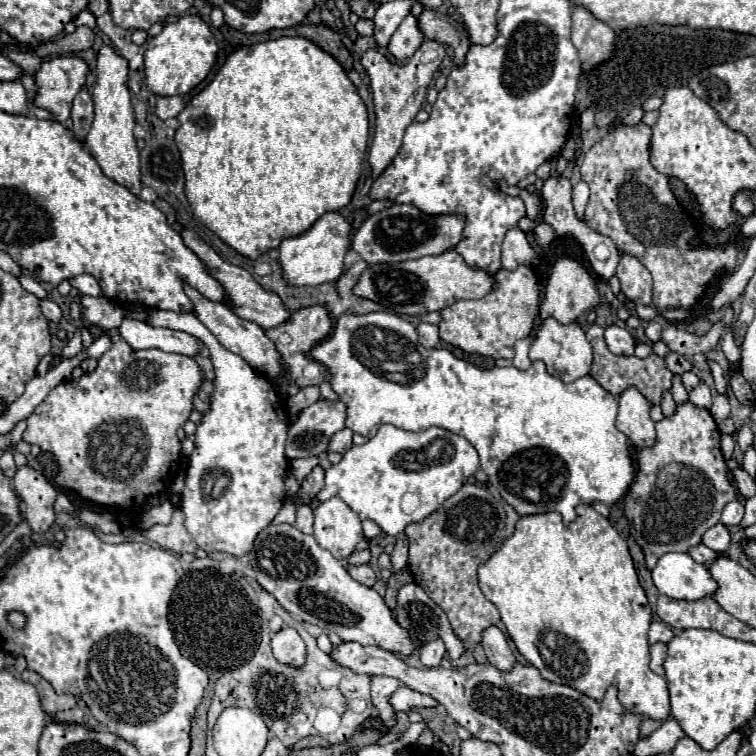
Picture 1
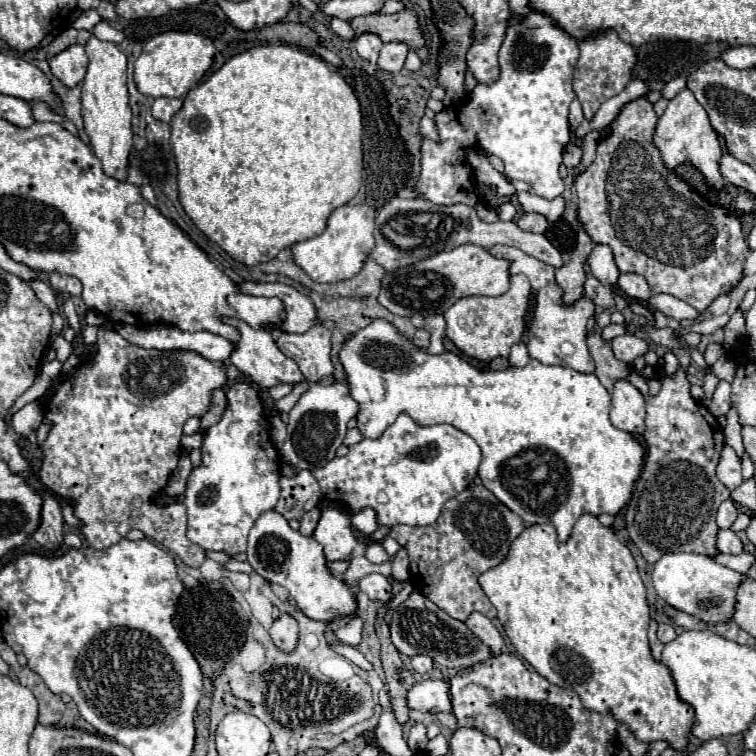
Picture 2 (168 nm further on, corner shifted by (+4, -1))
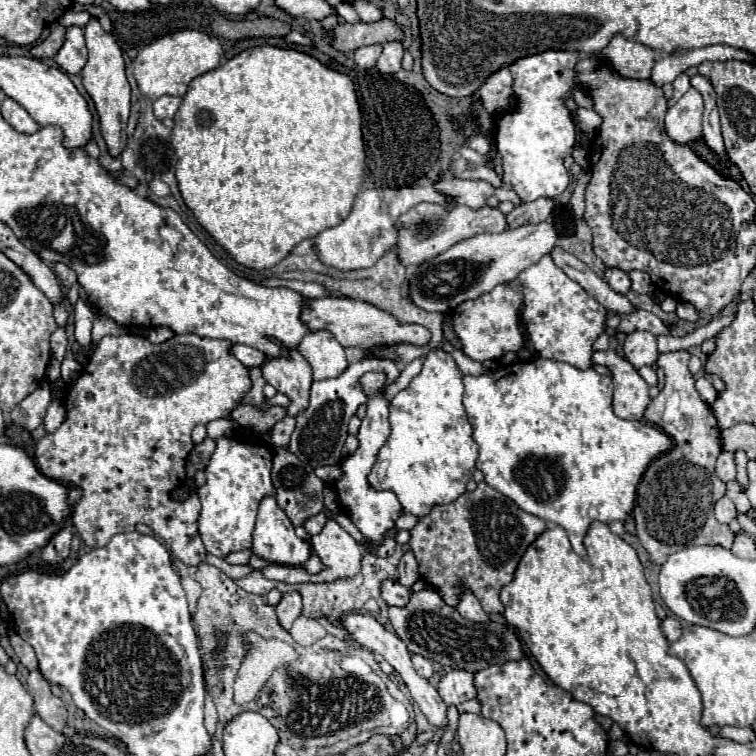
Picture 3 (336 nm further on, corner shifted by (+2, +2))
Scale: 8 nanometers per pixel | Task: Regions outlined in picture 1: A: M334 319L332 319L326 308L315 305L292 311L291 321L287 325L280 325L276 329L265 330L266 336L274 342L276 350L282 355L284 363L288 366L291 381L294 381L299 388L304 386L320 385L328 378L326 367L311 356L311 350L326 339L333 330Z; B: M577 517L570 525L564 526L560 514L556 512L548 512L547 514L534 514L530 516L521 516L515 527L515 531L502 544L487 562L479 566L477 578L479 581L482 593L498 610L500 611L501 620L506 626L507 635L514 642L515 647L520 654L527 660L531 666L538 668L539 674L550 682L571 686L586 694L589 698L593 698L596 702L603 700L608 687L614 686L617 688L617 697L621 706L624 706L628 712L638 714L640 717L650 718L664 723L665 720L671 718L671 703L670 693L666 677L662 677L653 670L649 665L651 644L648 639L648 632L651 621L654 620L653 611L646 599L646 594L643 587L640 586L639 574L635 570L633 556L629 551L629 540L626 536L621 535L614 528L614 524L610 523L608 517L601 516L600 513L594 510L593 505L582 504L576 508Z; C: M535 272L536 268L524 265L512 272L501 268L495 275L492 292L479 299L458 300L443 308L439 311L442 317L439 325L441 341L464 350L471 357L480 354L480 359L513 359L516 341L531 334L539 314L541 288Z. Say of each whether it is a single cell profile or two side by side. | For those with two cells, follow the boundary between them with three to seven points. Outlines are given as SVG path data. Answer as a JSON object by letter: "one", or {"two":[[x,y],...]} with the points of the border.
{"A":"one","B":"one","C":"one"}

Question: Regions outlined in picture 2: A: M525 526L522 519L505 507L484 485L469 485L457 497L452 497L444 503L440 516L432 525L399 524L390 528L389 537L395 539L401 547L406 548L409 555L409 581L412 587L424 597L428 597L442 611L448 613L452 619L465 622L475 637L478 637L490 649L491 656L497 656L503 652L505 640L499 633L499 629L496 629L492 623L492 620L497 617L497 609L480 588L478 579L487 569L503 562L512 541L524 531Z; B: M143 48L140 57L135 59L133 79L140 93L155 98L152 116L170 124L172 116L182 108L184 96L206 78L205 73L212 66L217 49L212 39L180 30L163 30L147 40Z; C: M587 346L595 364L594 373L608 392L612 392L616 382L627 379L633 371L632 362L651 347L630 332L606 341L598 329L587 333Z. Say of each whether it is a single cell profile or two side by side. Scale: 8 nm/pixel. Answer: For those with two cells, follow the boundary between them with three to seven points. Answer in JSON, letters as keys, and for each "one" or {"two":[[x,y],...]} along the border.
{"A":{"two":[[491,620],[479,611],[473,611],[465,622]]},"B":{"two":[[155,98],[159,96],[182,98]]},"C":{"two":[[610,342],[612,354],[620,361],[631,365]]}}

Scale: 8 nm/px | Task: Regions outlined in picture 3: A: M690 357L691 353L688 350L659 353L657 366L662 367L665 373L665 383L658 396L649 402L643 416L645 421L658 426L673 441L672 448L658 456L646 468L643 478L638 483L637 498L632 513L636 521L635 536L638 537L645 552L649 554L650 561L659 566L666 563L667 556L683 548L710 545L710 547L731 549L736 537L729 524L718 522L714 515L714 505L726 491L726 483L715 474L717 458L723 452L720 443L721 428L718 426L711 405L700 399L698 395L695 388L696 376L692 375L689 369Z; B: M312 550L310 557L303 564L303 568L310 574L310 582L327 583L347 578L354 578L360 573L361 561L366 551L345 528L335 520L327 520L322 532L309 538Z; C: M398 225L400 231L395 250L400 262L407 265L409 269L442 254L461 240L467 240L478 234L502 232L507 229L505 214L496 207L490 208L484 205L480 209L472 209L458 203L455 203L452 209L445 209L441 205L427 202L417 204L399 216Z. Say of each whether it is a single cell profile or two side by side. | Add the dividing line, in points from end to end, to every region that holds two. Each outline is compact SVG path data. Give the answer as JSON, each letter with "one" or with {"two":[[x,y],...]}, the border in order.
{"A":"one","B":{"two":[[312,549],[324,566],[319,571],[310,575]]},"C":"one"}

